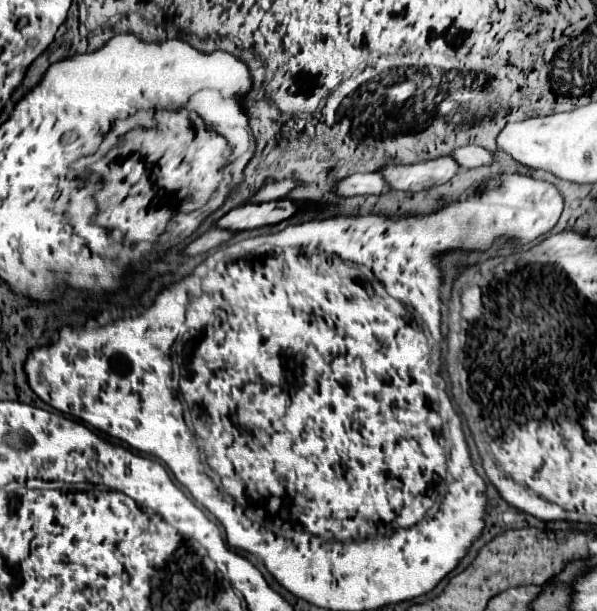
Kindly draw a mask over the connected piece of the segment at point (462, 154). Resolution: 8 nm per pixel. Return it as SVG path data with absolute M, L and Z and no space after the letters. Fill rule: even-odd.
M466 145L466 147L460 147L452 153L452 157L464 167L464 169L470 169L470 167L482 167L482 165L490 165L494 161L494 153L484 149L484 147L476 147L476 145Z

